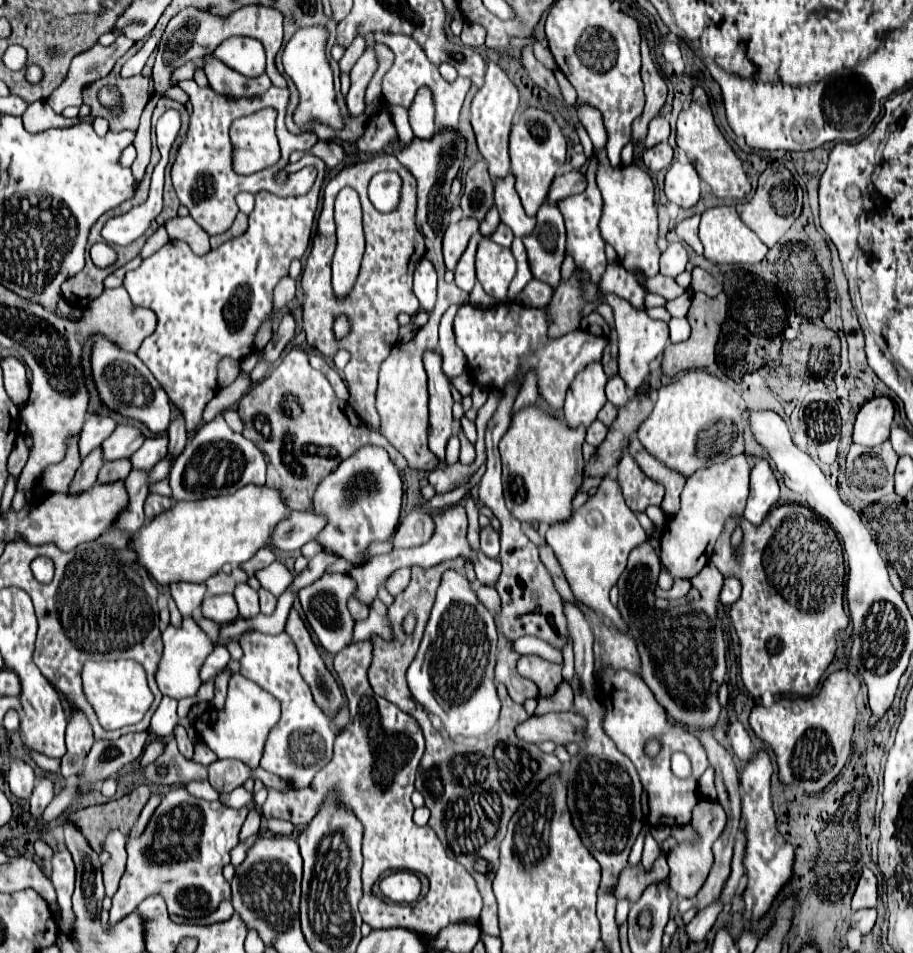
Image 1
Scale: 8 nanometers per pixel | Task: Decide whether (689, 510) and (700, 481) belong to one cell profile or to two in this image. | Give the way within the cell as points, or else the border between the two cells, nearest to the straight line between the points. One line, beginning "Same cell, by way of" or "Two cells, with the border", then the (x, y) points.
Same cell, by way of (701, 499)

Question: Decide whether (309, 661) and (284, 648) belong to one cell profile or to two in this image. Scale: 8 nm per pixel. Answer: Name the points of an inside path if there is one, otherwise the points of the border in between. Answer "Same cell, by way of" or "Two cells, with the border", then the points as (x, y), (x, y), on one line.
Two cells, with the border (285, 632), (292, 638), (294, 645), (297, 647), (299, 670), (304, 681), (310, 686), (310, 691), (316, 705), (324, 711), (332, 722)

